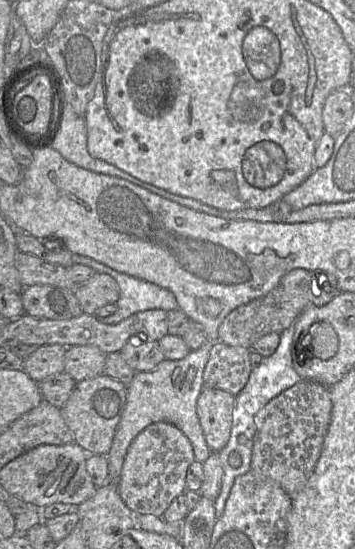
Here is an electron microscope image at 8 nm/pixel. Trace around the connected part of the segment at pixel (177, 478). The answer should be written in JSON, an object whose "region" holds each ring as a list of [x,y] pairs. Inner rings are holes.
{"region":[[[155,422],[131,442],[122,465],[117,488],[124,504],[135,515],[163,517],[174,498],[186,491],[186,473],[195,461],[189,439],[175,425]]]}

